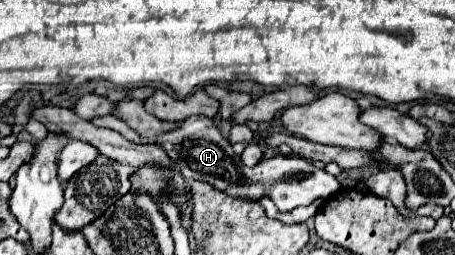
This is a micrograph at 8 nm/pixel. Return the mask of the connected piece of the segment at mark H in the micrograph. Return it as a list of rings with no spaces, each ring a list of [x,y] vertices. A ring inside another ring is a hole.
[[[194,115],[186,119],[178,129],[164,133],[156,139],[160,147],[170,153],[170,159],[178,163],[182,175],[190,181],[208,181],[220,191],[226,191],[232,197],[244,197],[244,199],[260,199],[262,195],[268,195],[280,211],[292,211],[300,205],[310,205],[316,199],[330,199],[342,185],[336,177],[326,173],[324,169],[314,167],[310,161],[302,157],[286,157],[276,155],[272,159],[260,161],[254,167],[246,167],[238,155],[232,155],[232,145],[228,139],[222,137],[218,127],[210,117]]]

